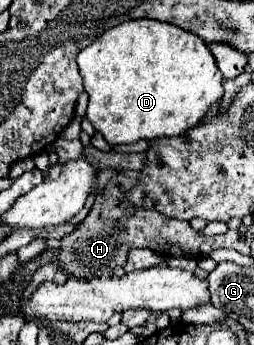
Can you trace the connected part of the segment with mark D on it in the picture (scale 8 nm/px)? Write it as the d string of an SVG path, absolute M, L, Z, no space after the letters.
M141 18L109 28L77 54L77 64L89 94L87 118L111 146L179 136L199 124L211 104L223 98L223 74L207 44L159 20Z

